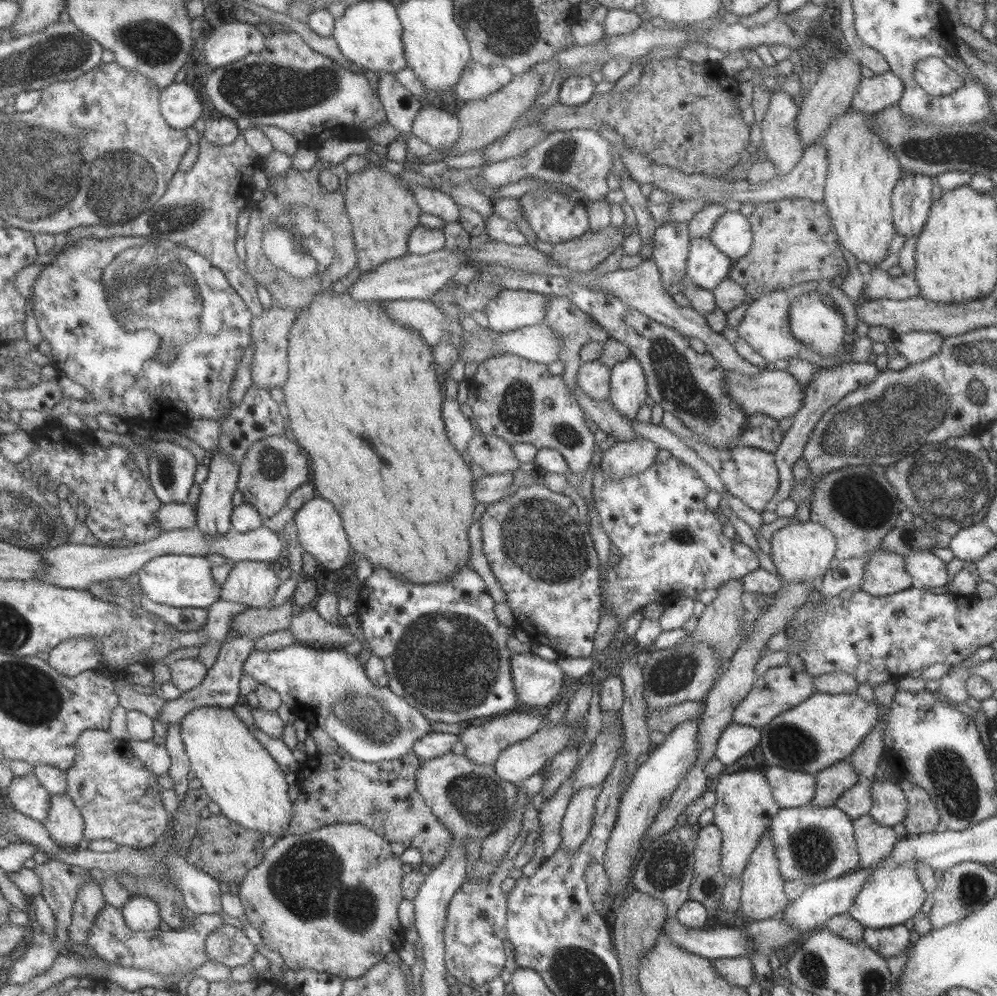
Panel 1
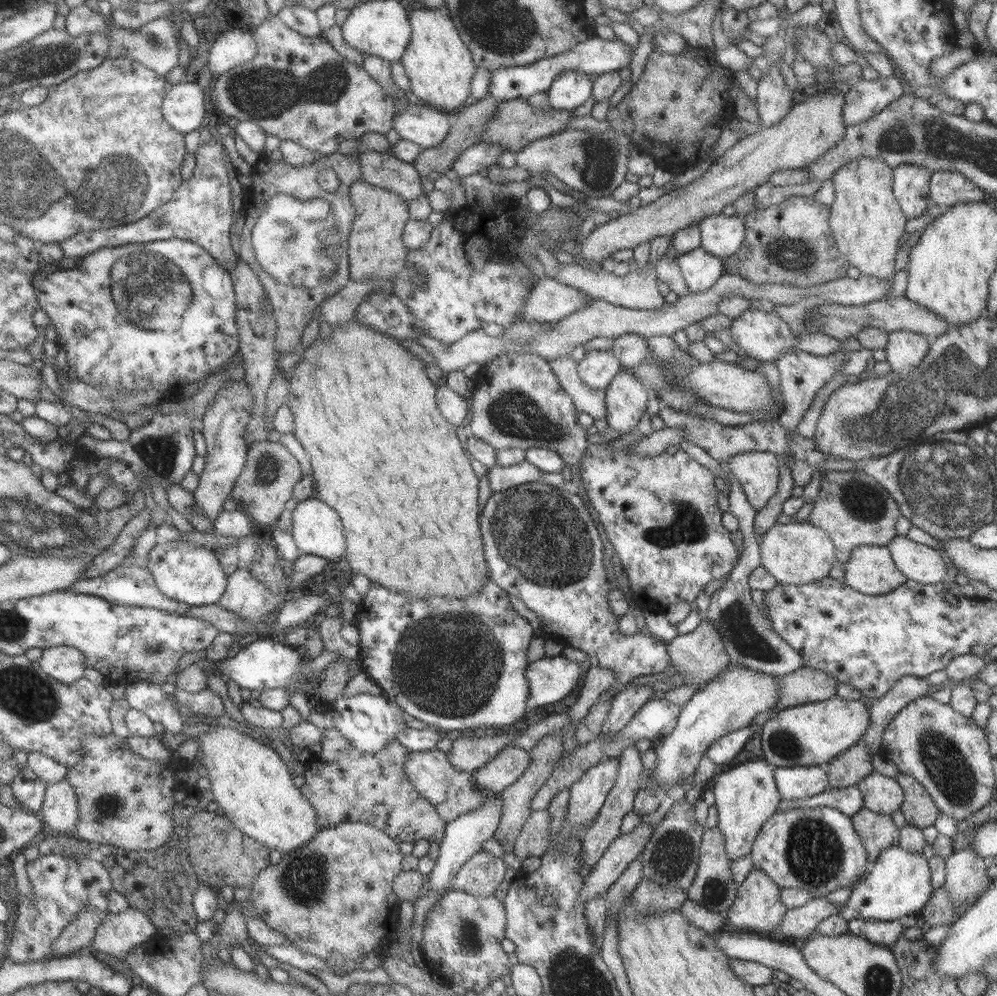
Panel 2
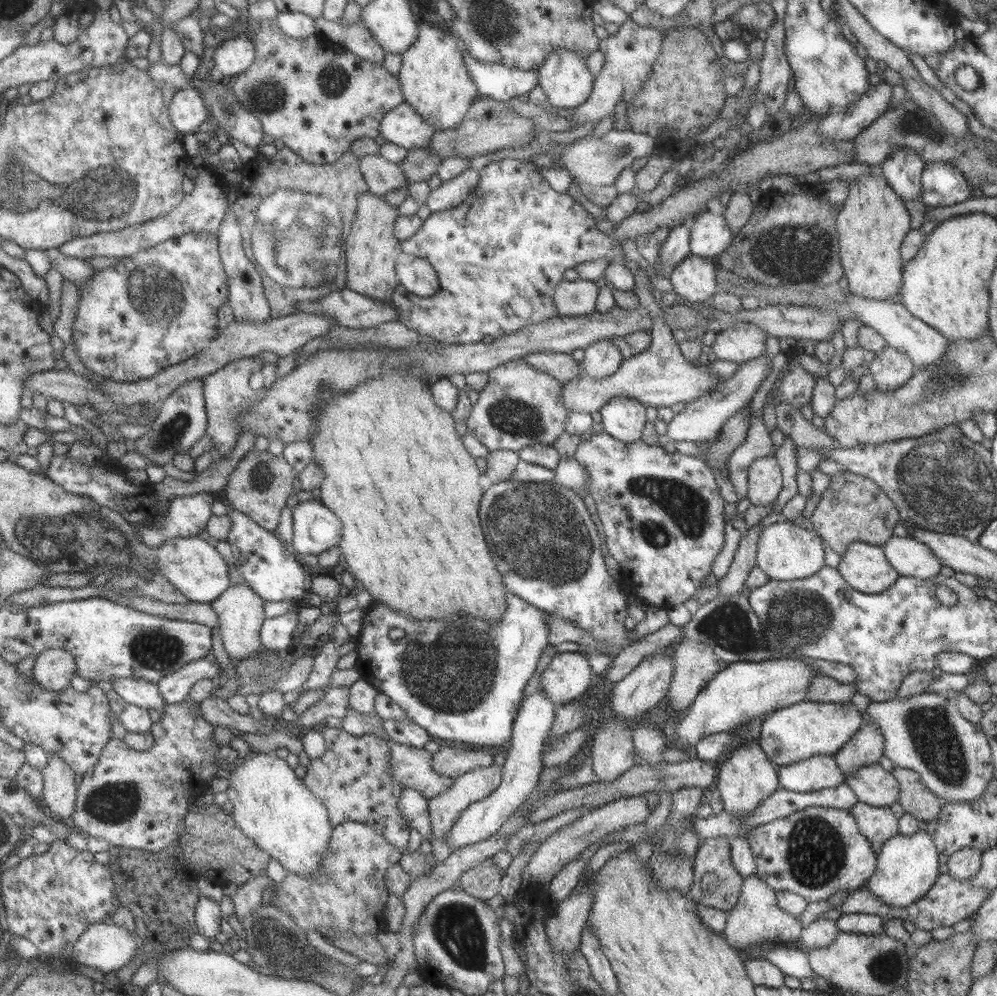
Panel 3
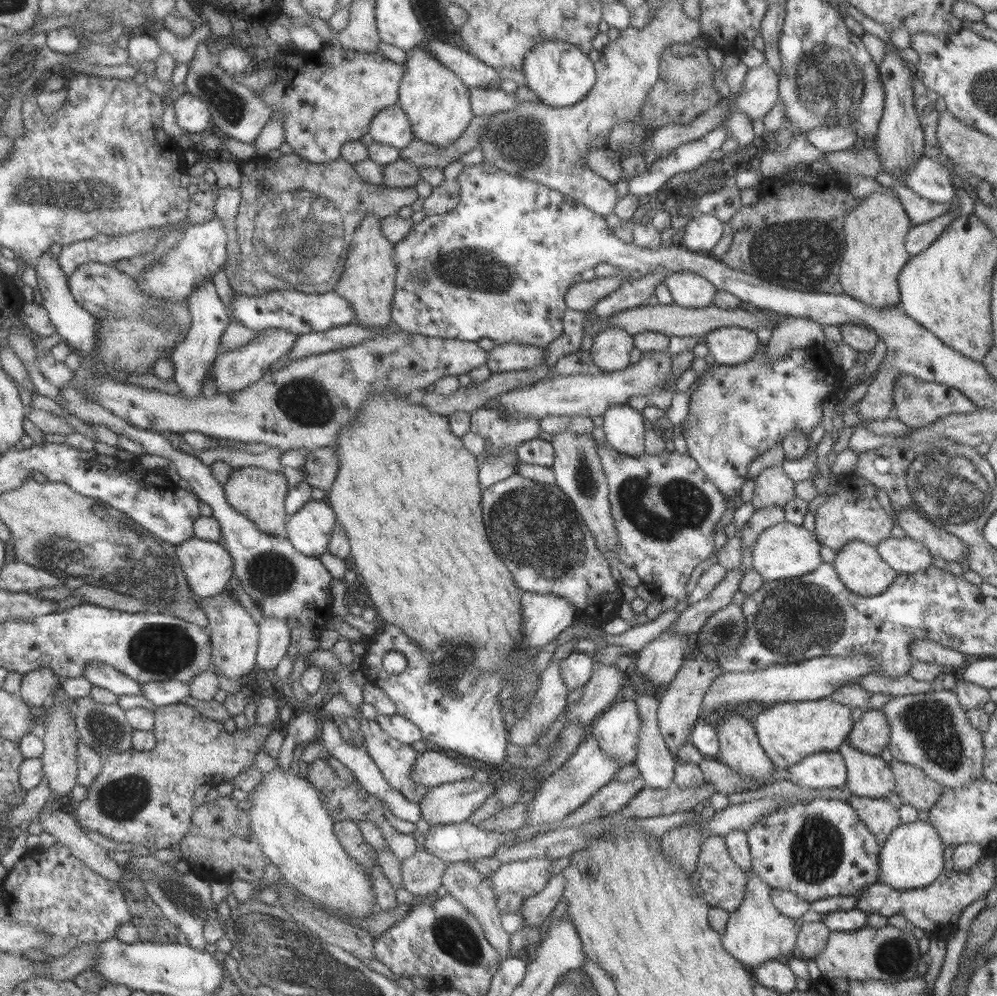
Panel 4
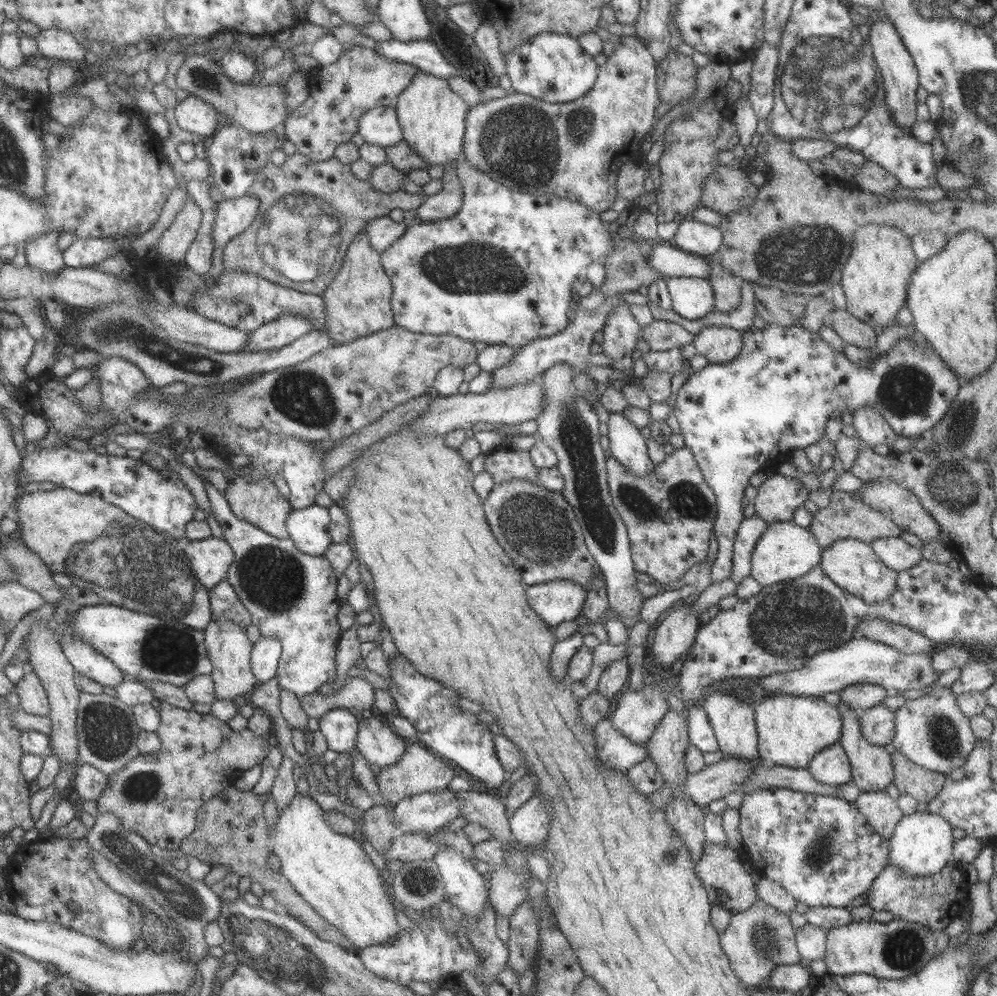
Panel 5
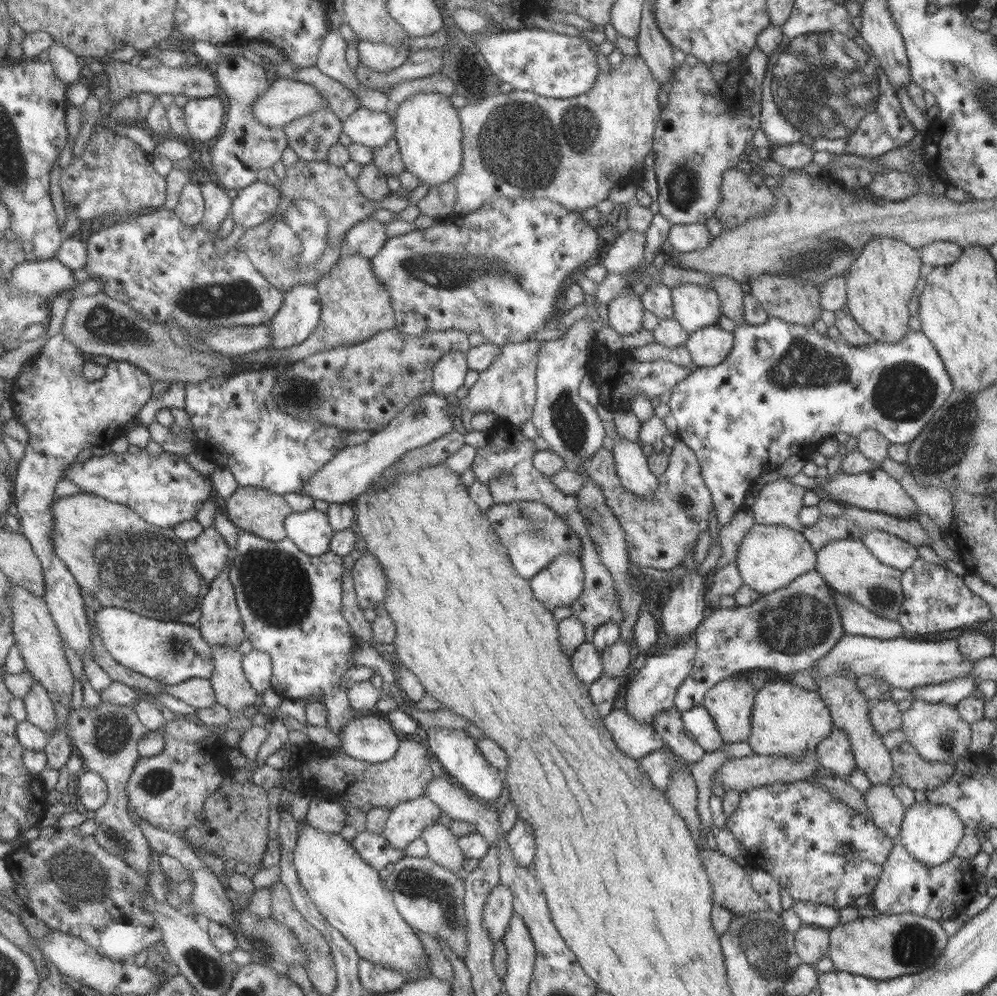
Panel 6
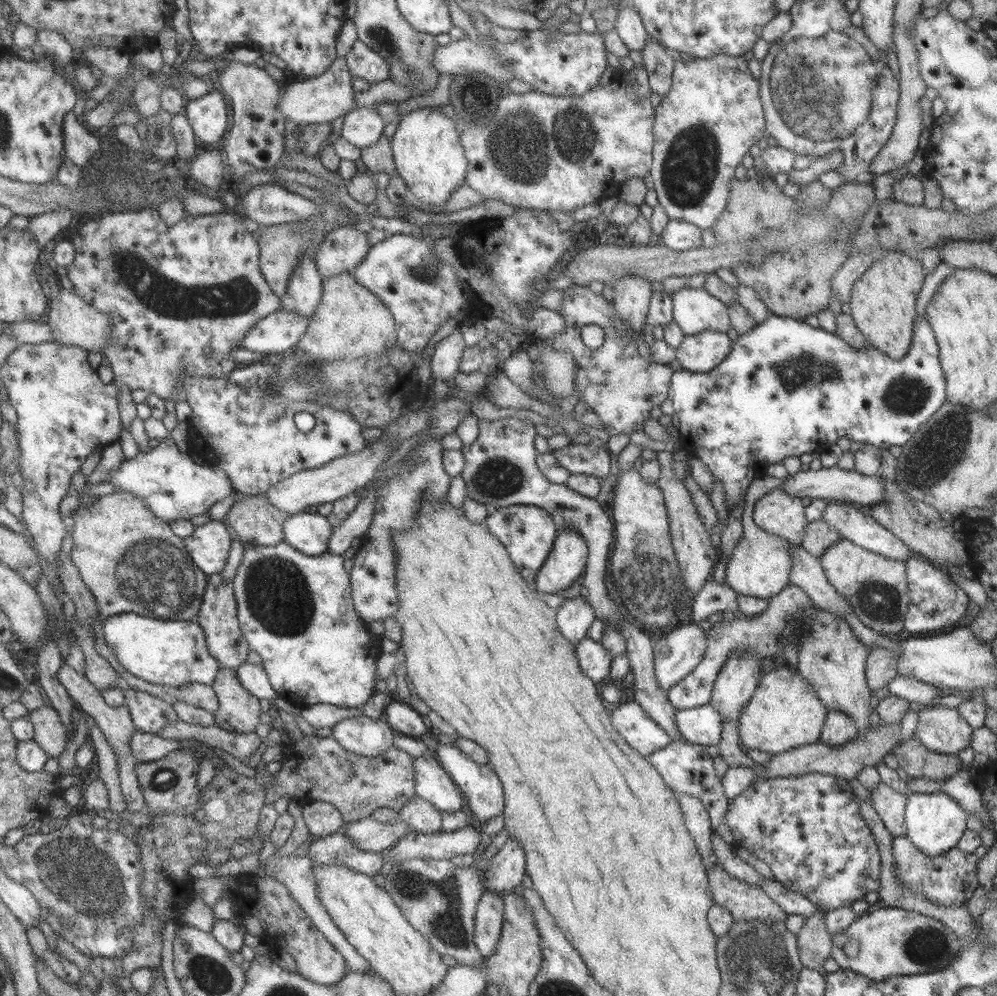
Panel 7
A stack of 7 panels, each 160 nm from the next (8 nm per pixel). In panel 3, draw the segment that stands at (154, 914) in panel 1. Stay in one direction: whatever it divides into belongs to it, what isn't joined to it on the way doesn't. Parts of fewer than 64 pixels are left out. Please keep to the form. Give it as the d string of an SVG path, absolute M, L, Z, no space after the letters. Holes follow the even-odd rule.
M98 922L88 926L72 943L69 958L73 958L79 966L107 974L125 966L138 945L133 932L127 932L112 922Z

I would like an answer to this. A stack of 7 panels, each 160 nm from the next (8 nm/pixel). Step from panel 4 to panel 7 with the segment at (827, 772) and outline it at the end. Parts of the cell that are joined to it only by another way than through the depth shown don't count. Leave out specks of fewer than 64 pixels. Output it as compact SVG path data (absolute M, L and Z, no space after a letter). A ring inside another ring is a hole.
M828 709L818 741L825 746L843 746L845 742L855 740L857 730L853 719L843 714L842 710Z

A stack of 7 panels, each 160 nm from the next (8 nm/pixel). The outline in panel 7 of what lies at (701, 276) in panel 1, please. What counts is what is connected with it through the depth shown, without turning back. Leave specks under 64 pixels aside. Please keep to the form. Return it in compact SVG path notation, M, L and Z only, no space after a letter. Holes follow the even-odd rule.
M689 288L671 292L672 321L687 336L712 330L726 333L729 330L727 307L703 289Z

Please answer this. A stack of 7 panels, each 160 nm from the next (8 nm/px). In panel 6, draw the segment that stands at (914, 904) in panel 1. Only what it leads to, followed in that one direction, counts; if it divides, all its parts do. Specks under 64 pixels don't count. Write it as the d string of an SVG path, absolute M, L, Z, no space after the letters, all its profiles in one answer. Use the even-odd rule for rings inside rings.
M927 800L925 802L914 801L911 806L904 809L896 839L903 845L903 850L915 858L915 861L925 866L940 866L954 856L958 842L967 831L967 827L950 806L933 804Z

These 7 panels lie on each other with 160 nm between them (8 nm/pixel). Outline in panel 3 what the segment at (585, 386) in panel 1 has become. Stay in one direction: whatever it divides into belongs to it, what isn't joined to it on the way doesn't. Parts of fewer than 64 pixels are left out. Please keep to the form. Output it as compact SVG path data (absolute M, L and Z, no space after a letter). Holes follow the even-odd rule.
M603 339L584 348L580 366L585 376L599 380L616 372L623 359L617 345L611 339Z

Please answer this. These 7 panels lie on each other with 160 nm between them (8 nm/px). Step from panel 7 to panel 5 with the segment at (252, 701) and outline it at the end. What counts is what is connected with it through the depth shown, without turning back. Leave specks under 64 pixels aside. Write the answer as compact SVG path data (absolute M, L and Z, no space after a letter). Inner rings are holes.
M230 620L209 621L204 634L204 647L207 658L212 664L214 695L219 700L233 700L235 696L243 696L253 690L255 677L250 669L250 650L252 645L245 635L245 628L233 624Z

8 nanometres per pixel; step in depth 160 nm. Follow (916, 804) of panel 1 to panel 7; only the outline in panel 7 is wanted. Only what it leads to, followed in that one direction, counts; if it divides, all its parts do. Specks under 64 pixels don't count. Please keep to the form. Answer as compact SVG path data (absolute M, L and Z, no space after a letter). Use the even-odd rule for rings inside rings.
M914 736L895 745L891 754L908 778L927 778L927 780L943 782L962 769L962 763L957 755L925 750L923 744Z

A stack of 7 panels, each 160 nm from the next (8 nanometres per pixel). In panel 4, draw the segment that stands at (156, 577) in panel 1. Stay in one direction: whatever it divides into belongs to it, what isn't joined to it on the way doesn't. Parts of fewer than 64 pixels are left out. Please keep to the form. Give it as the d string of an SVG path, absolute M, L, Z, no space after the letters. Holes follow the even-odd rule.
M191 537L175 545L180 575L196 597L214 597L233 578L231 555L220 542Z

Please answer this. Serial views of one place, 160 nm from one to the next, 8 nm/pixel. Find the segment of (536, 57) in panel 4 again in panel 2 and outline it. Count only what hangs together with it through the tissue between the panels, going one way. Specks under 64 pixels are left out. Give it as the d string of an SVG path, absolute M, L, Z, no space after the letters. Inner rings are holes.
M564 70L555 76L546 90L549 106L574 110L590 96L592 82L580 70Z

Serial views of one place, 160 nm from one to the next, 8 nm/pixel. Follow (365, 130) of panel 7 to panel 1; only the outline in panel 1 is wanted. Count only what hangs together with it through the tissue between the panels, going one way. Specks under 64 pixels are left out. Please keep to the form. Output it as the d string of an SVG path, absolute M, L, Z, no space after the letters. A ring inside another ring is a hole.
M421 106L411 123L411 135L426 142L434 152L445 152L459 136L459 121L449 110Z

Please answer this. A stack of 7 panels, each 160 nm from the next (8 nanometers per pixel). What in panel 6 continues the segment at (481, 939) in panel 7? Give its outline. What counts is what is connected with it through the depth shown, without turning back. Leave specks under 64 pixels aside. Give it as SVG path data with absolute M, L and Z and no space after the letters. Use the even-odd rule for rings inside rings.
M501 884L494 886L482 908L482 926L493 945L502 940L513 913L511 891Z

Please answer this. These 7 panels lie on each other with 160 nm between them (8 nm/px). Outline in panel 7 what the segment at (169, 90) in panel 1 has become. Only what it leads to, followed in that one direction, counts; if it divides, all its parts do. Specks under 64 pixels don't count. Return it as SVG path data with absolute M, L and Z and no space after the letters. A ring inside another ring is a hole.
M211 89L183 106L183 113L200 142L220 145L227 130L227 106L223 101L224 97Z

